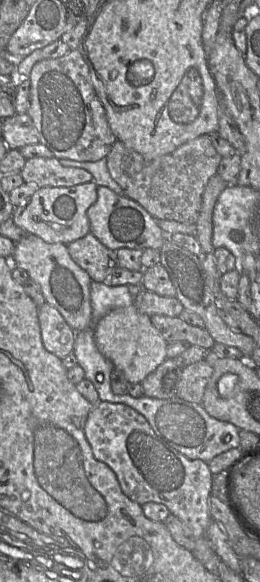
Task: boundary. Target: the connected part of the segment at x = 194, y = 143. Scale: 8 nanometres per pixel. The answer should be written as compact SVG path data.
M208 134L198 136L155 159L145 159L137 151L116 141L105 158L111 177L122 188L123 194L139 203L156 220L193 224L198 220L205 187L209 179L217 174L222 159Z

